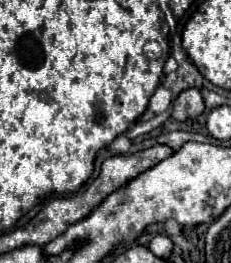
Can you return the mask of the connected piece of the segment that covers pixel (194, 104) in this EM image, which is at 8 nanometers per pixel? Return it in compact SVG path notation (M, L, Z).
M187 89L183 91L175 103L173 103L173 117L177 121L185 121L185 119L193 119L197 115L201 115L205 111L205 101L201 97L199 89Z

